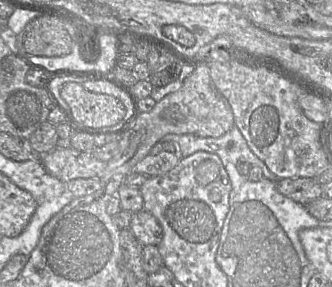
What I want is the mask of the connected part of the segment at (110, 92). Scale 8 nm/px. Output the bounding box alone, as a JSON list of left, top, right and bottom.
[60,80,134,131]

